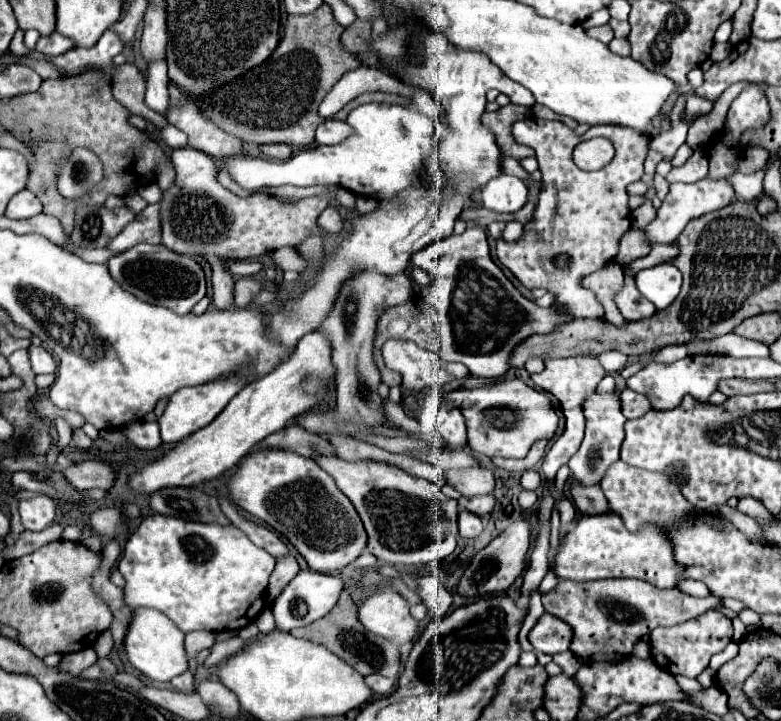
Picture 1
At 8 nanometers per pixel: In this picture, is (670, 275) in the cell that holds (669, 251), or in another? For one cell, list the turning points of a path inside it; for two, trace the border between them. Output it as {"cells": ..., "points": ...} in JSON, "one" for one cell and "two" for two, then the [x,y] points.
{"cells":"two","points":[[635,275],[639,271],[642,271],[643,269],[648,269],[649,267],[660,265],[661,263],[669,261]]}

